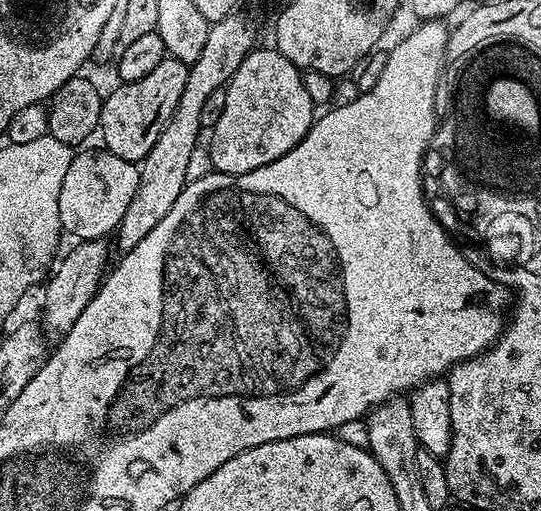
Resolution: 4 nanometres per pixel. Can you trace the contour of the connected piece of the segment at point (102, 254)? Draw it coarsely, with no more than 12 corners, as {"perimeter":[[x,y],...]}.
{"perimeter":[[101,238],[75,241],[45,279],[40,322],[68,333],[111,265]]}

